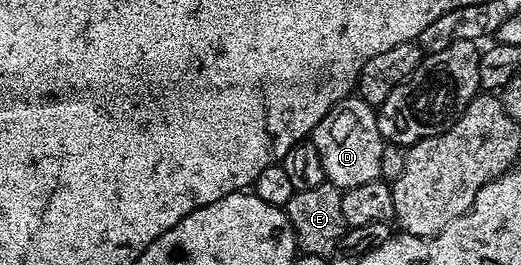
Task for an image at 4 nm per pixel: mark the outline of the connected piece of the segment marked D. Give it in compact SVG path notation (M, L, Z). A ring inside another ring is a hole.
M357 94L347 96L320 118L312 133L312 143L320 150L327 181L340 190L364 186L364 182L372 182L382 175L380 154L384 154L387 143L380 134L378 113L375 105L364 102Z

